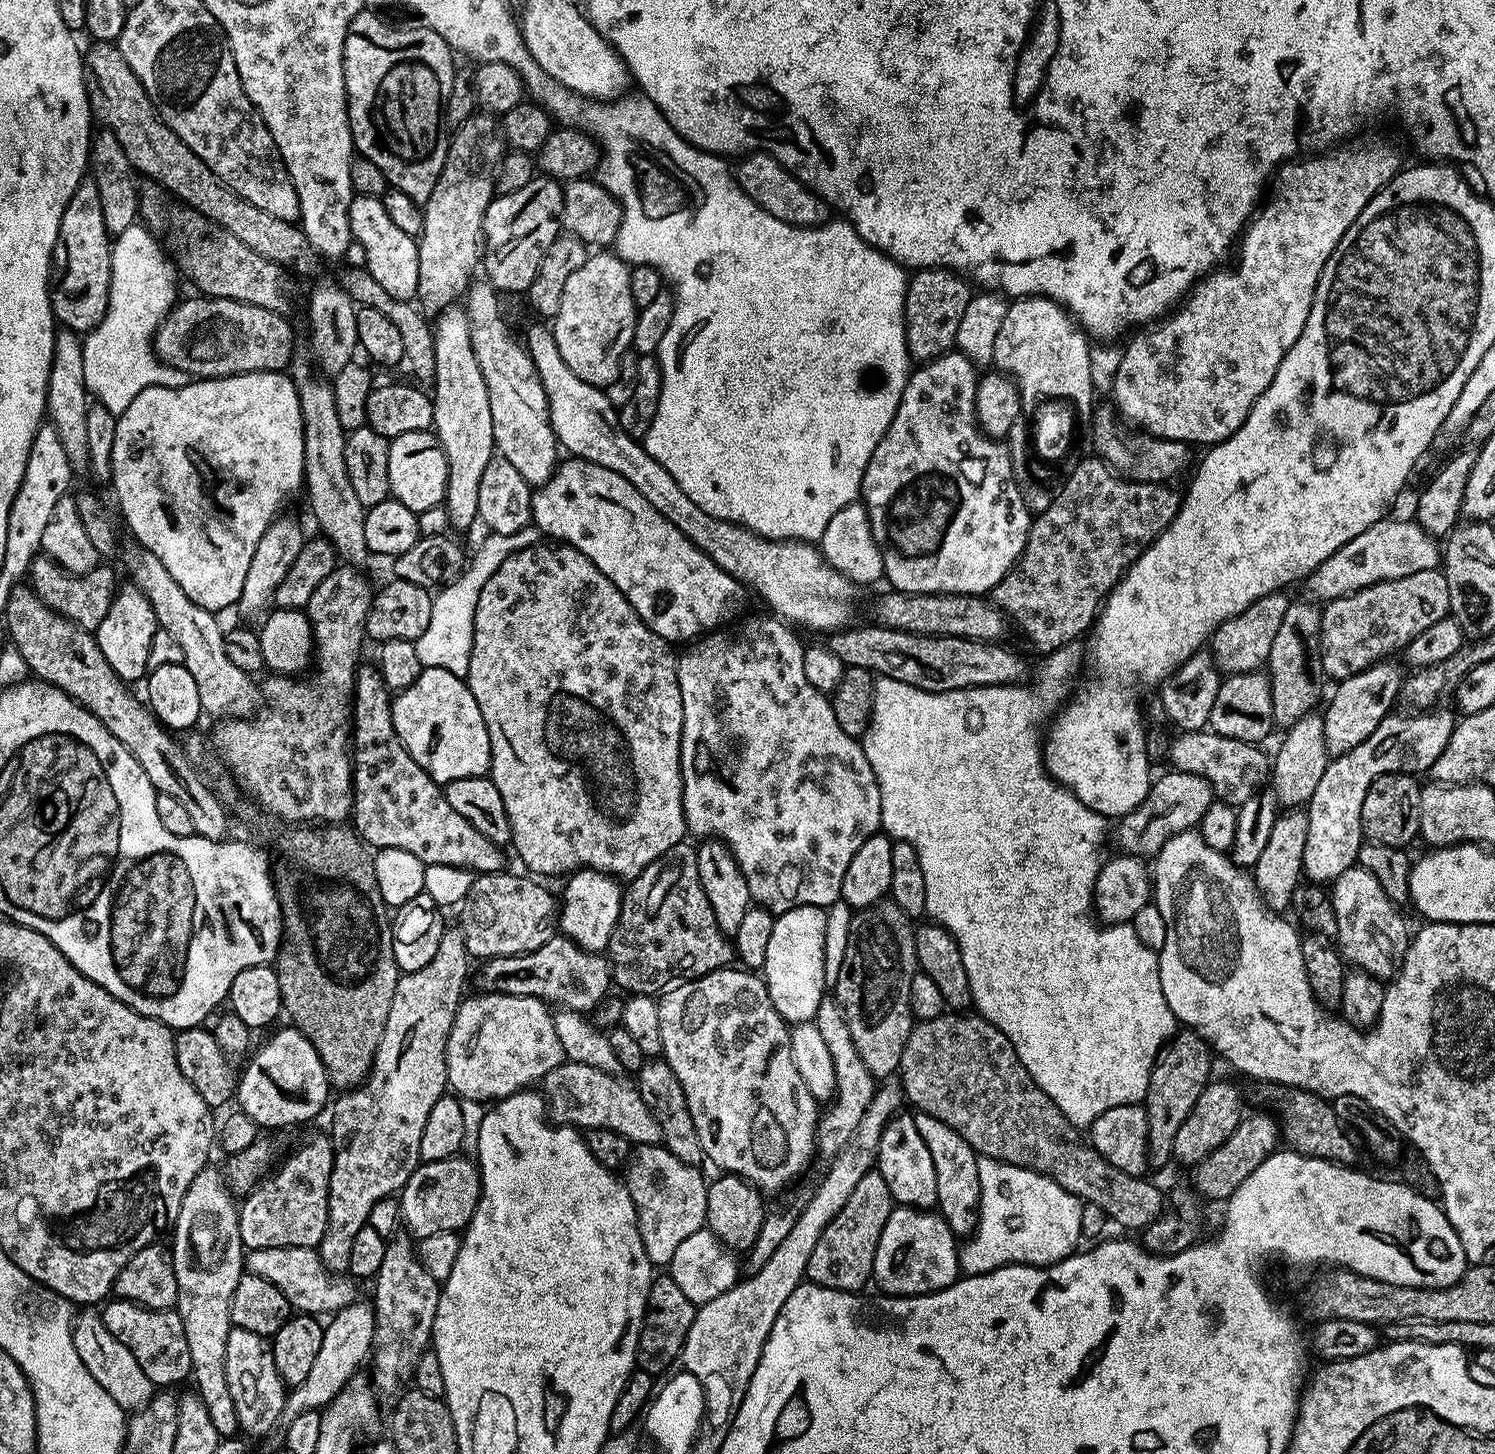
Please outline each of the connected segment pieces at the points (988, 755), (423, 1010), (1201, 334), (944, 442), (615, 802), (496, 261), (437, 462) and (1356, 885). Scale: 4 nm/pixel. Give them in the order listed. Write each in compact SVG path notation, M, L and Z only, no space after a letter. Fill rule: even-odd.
M1082 638L1072 639L1066 646L1047 653L1045 660L1048 661L1041 666L1040 681L1033 688L1024 688L1025 685L1019 683L931 692L918 690L918 686L910 686L906 682L881 676L876 680L872 721L862 737L862 743L866 758L878 782L882 802L880 822L883 831L893 841L905 840L910 842L910 846L914 846L914 850L918 850L918 862L922 862L922 878L926 878L927 919L943 926L958 942L958 950L962 954L962 966L966 966L966 978L970 978L972 1004L975 1011L990 1021L995 1028L1002 1030L1006 1038L1010 1038L1022 1066L1026 1066L1028 1072L1044 1072L1045 1078L1052 1080L1051 1084L1050 1081L1041 1079L1039 1085L1053 1102L1061 1106L1092 1104L1091 1115L1097 1117L1121 1104L1122 1096L1116 1093L1116 1080L1128 1080L1132 1072L1140 1068L1140 1088L1144 1090L1148 1088L1153 1062L1164 1044L1175 1035L1178 1021L1166 1002L1165 994L1162 993L1157 951L1145 946L1138 938L1138 934L1134 933L1131 923L1105 925L1099 924L1094 917L1093 886L1096 885L1097 874L1100 872L1102 863L1100 846L1106 838L1107 817L1100 812L1090 810L1072 793L1071 789L1053 780L1044 766L1042 725L1049 718L1055 717L1071 697L1074 685L1077 683L1078 672L1080 668L1083 669L1086 657L1087 645ZM1083 1052L1092 1056L1092 1060L1080 1056ZM1075 1068L1076 1073L1069 1080L1064 1080L1068 1072L1074 1071Z
M445 927L442 942L438 942L438 954L434 954L432 961L422 966L422 970L401 975L400 981L396 983L390 1014L386 1018L386 1026L382 1030L382 1038L376 1047L376 1056L367 1079L363 1084L345 1091L341 1095L344 1097L336 1105L331 1105L333 1116L330 1139L334 1155L328 1187L328 1225L318 1249L320 1261L330 1270L347 1269L352 1239L368 1223L370 1210L379 1200L387 1200L399 1193L412 1177L412 1171L422 1163L420 1143L427 1116L434 1102L438 1102L438 1098L445 1095L448 1088L444 1051L456 1014L462 1007L468 963L470 957L459 927Z
M1364 140L1361 144L1351 144L1336 146L1323 154L1312 154L1307 158L1297 158L1287 164L1281 164L1271 177L1270 191L1267 193L1266 199L1259 205L1258 211L1248 221L1239 237L1238 251L1235 253L1235 256L1237 255L1236 269L1220 266L1209 272L1207 276L1197 280L1192 291L1175 311L1147 325L1143 330L1137 331L1140 333L1128 345L1123 345L1121 365L1118 366L1117 376L1113 380L1110 398L1113 400L1111 403L1114 405L1115 411L1129 425L1147 432L1150 436L1161 436L1167 440L1182 440L1192 446L1195 444L1211 446L1221 444L1223 440L1230 438L1242 426L1242 422L1246 422L1254 402L1258 402L1258 398L1267 390L1270 382L1274 382L1274 374L1278 374L1278 366L1282 366L1282 358L1286 358L1290 346L1294 346L1294 342L1298 342L1298 338L1302 334L1302 326L1306 326L1306 318L1310 318L1310 306L1314 302L1318 278L1322 274L1330 254L1334 254L1342 234L1346 234L1346 230L1350 230L1350 226L1356 221L1358 214L1362 214L1365 206L1396 177L1397 172L1401 171L1400 152L1394 145L1387 144L1384 140Z
M958 350L945 352L944 355L921 363L920 368L909 375L902 398L898 402L898 410L878 446L874 446L874 454L870 454L870 462L864 471L860 483L862 503L868 509L868 521L872 527L874 538L880 547L882 562L884 563L884 580L897 592L917 592L918 594L970 594L978 596L991 593L992 588L1000 581L1011 568L1016 565L1016 560L1026 546L1028 530L1032 526L1033 517L1024 499L1016 478L1012 475L1012 459L1007 447L999 439L992 439L980 431L976 423L976 381L978 379L977 365L972 364Z
M547 543L531 544L529 548L518 550L518 554L506 558L506 562L494 570L490 582L482 586L478 610L474 610L474 642L466 683L478 702L478 710L482 710L482 722L486 722L486 730L490 734L490 779L494 786L498 786L498 794L502 794L502 803L506 806L506 818L512 831L511 847L516 848L529 873L537 872L532 873L537 877L558 876L562 872L571 874L581 868L592 868L608 876L631 878L646 870L650 862L666 854L666 850L681 843L686 836L684 783L680 765L684 715L676 669L678 656L672 653L673 645L669 641L644 624L622 590L618 590L618 586L614 586L614 582L610 582L610 578L606 578L606 574L602 574L590 558L586 558L586 554L577 548Z
M537 174L522 190L514 190L514 194L493 195L484 215L482 272L497 292L527 293L530 282L534 282L534 274L538 274L538 266L542 266L546 250L550 250L550 242L561 235L563 193L561 181Z
M435 431L411 432L391 437L388 445L388 491L391 499L410 506L417 514L443 505L448 481L446 454Z
M1359 866L1347 868L1331 885L1330 895L1338 918L1338 934L1334 940L1340 955L1361 972L1381 978L1391 977L1394 972L1392 956L1403 957L1404 949L1410 943L1410 928L1408 932L1396 909L1399 908L1397 901L1388 897L1378 878L1374 878L1368 868Z

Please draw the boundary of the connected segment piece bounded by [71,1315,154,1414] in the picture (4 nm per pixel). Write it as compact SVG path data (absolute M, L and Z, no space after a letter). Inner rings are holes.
M99 1315L84 1316L77 1322L76 1328L71 1329L74 1350L78 1350L78 1358L82 1358L82 1366L90 1370L94 1382L118 1402L118 1406L123 1408L125 1413L131 1414L147 1408L154 1395L154 1385L146 1374L142 1374L142 1366L138 1366L138 1361L134 1359L134 1354L106 1330L103 1319Z

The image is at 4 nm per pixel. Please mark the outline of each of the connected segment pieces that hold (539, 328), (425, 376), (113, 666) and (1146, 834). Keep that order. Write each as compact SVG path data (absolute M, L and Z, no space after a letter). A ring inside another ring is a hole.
M544 322L536 323L540 324L532 324L528 328L526 347L528 355L531 356L538 374L542 378L542 386L546 390L548 409L552 419L552 429L559 447L563 451L564 448L568 451L565 453L582 460L589 460L598 466L606 466L606 470L614 470L614 474L622 474L622 478L626 478L626 482L630 482L630 486L634 486L634 490L638 490L638 494L642 494L642 498L646 498L646 502L650 502L650 506L654 506L654 510L658 510L670 522L674 522L674 526L678 526L680 533L691 544L701 548L718 567L726 570L726 574L739 580L745 589L752 591L753 588L773 608L769 609L777 617L783 618L793 625L801 624L804 628L813 628L816 632L824 632L823 634L831 634L849 627L851 620L848 619L852 616L852 603L855 602L856 592L858 592L857 585L847 580L838 570L831 568L825 562L824 555L815 543L803 540L768 540L756 532L751 532L749 528L743 528L741 524L732 524L729 520L713 518L710 514L706 514L706 510L702 510L697 504L690 502L690 498L684 493L682 486L678 486L678 482L674 482L670 470L666 470L666 466L657 462L646 451L641 441L630 438L630 434L626 434L626 430L622 430L620 413L610 402L607 391L603 388L596 388L593 384L582 382L582 378L578 378L578 374L574 374L574 370L570 370L570 366L566 366L566 362L562 362L562 354L558 354L558 346L552 337L551 327Z
M348 266L345 269L345 272L338 276L338 282L344 287L346 294L350 294L350 298L356 301L357 305L378 310L378 314L386 314L386 318L390 318L390 322L394 322L394 326L398 326L398 335L402 337L403 363L408 364L409 370L412 371L411 379L416 382L424 382L420 380L435 381L436 338L429 317L413 301L392 297L368 273L367 267Z
M121 587L117 591L110 612L106 614L106 618L102 618L94 635L98 642L98 650L102 650L106 662L110 662L110 670L114 670L114 674L118 674L120 680L143 681L150 671L148 667L150 641L153 640L158 625L150 602L136 587L127 587Z
M1168 770L1165 776L1151 781L1146 798L1125 816L1119 817L1116 828L1116 844L1121 853L1141 858L1154 858L1180 832L1195 829L1210 810L1214 793L1205 776L1193 772Z

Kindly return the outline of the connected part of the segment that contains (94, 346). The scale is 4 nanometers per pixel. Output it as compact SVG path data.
M134 223L126 230L122 230L120 237L111 241L112 277L108 309L100 325L87 333L82 340L84 345L82 370L88 391L103 408L110 410L117 418L124 413L126 406L130 406L134 398L138 398L142 390L153 384L179 385L186 374L182 370L171 368L168 364L161 364L160 357L156 355L152 345L158 326L177 303L178 295L176 296L175 290L172 289L172 281L178 274L171 263L164 264L163 256L156 250L155 238L143 226L145 227L143 223Z

